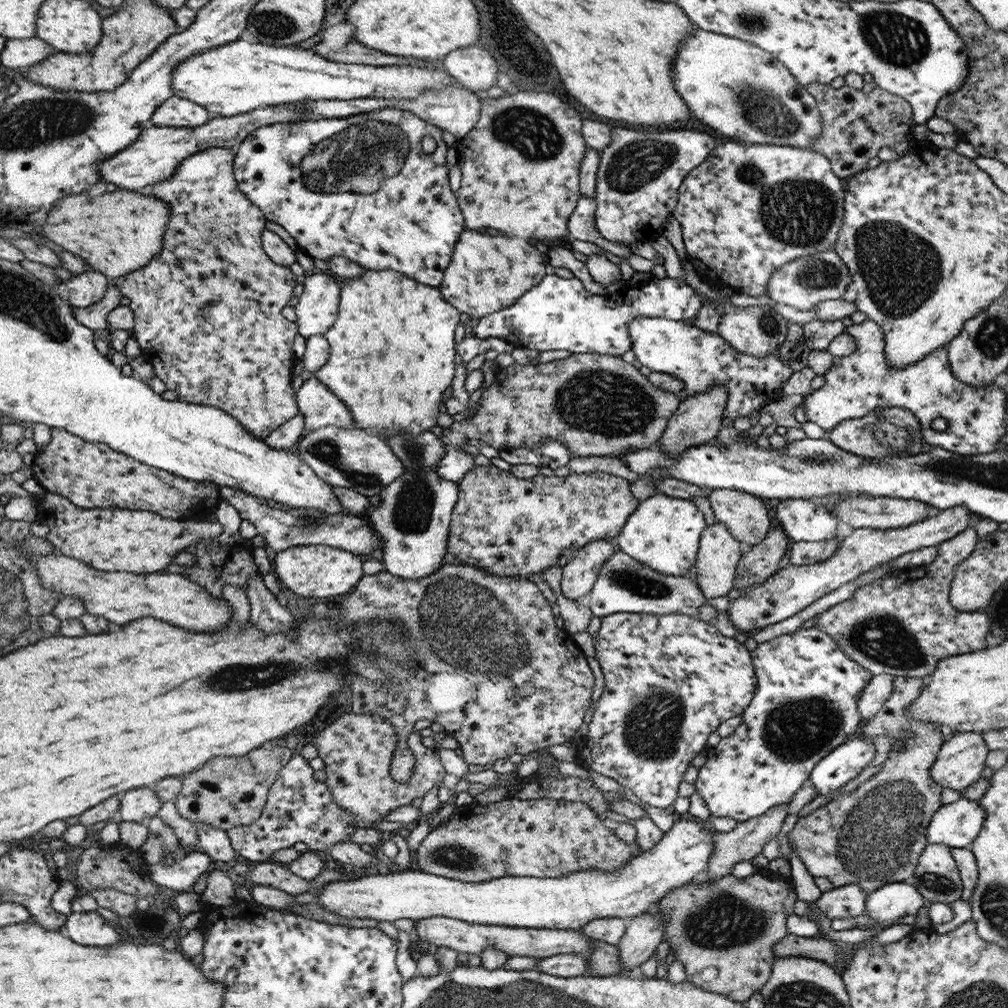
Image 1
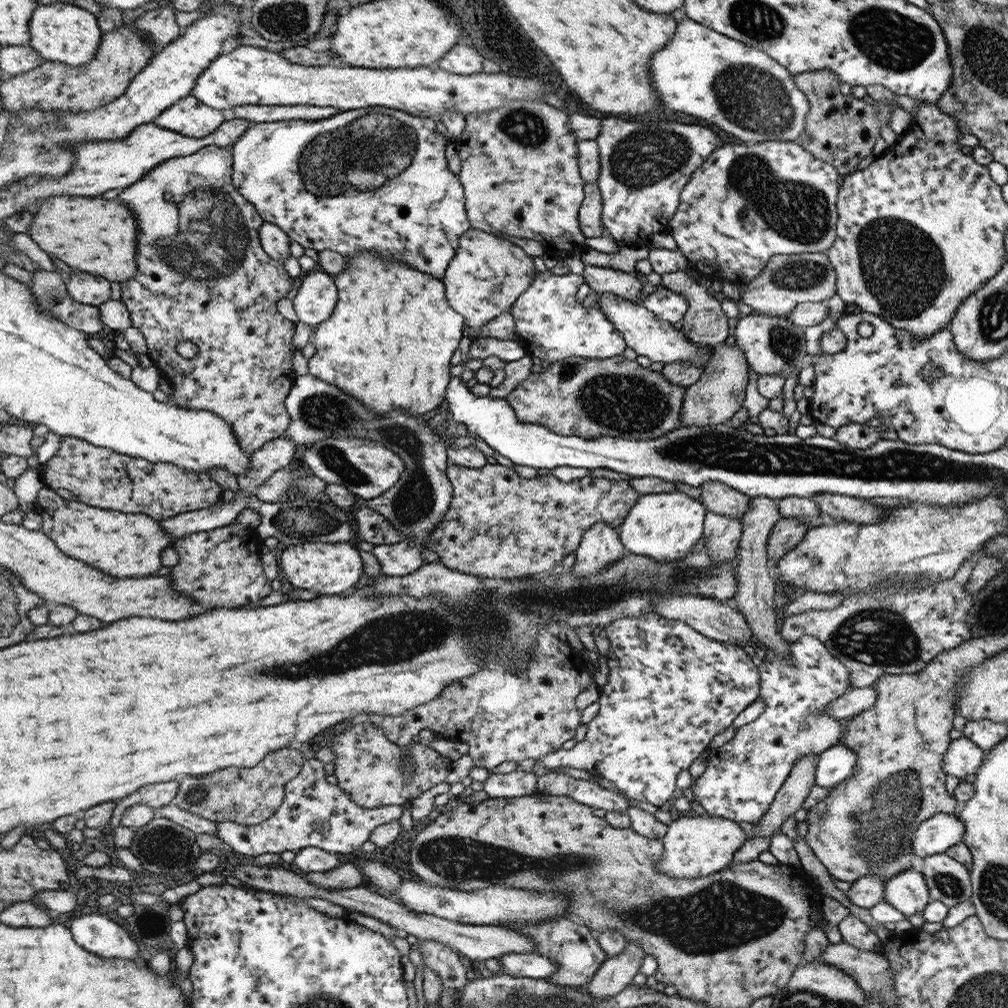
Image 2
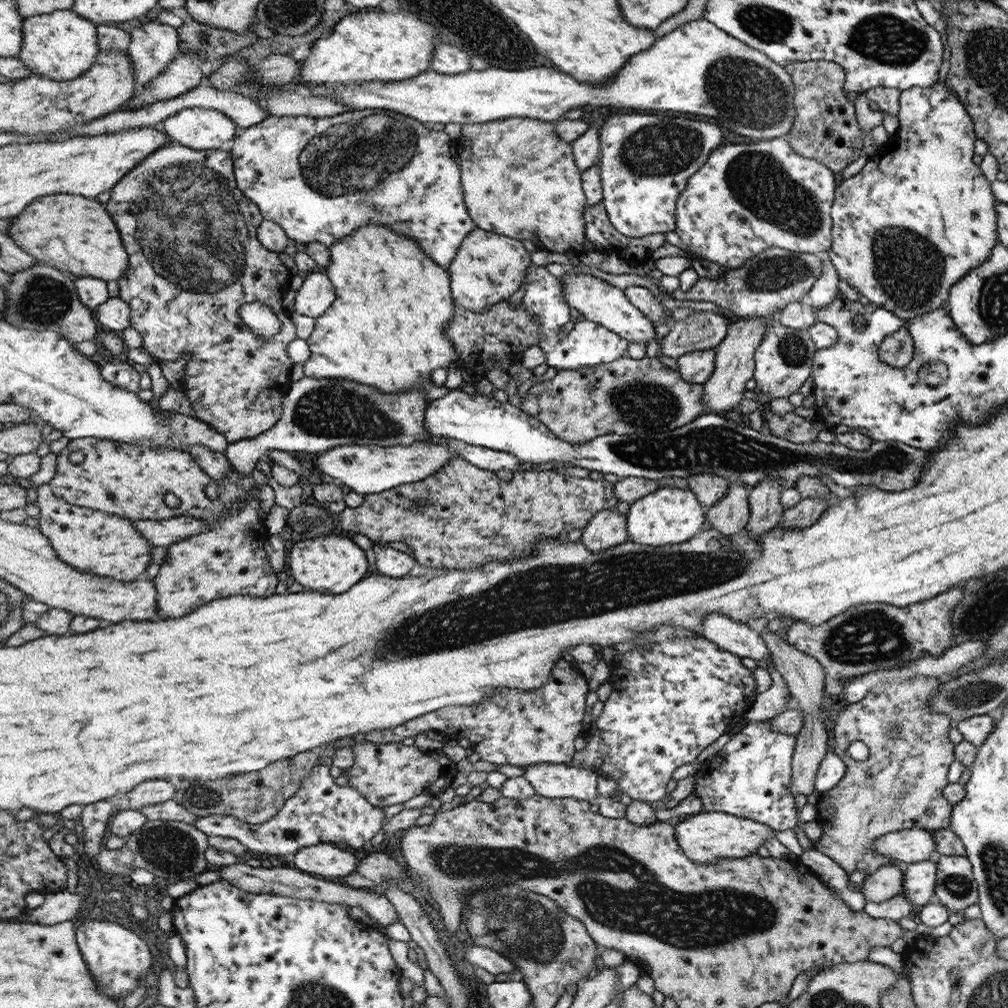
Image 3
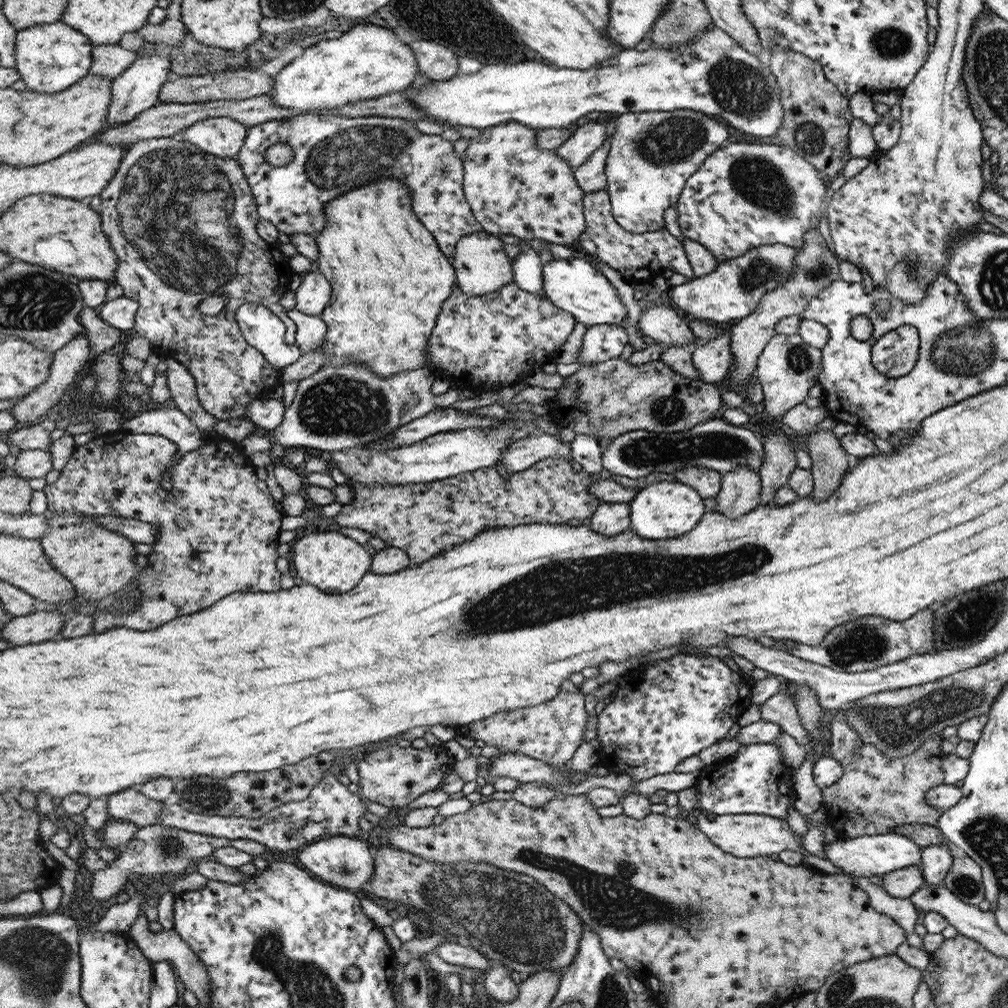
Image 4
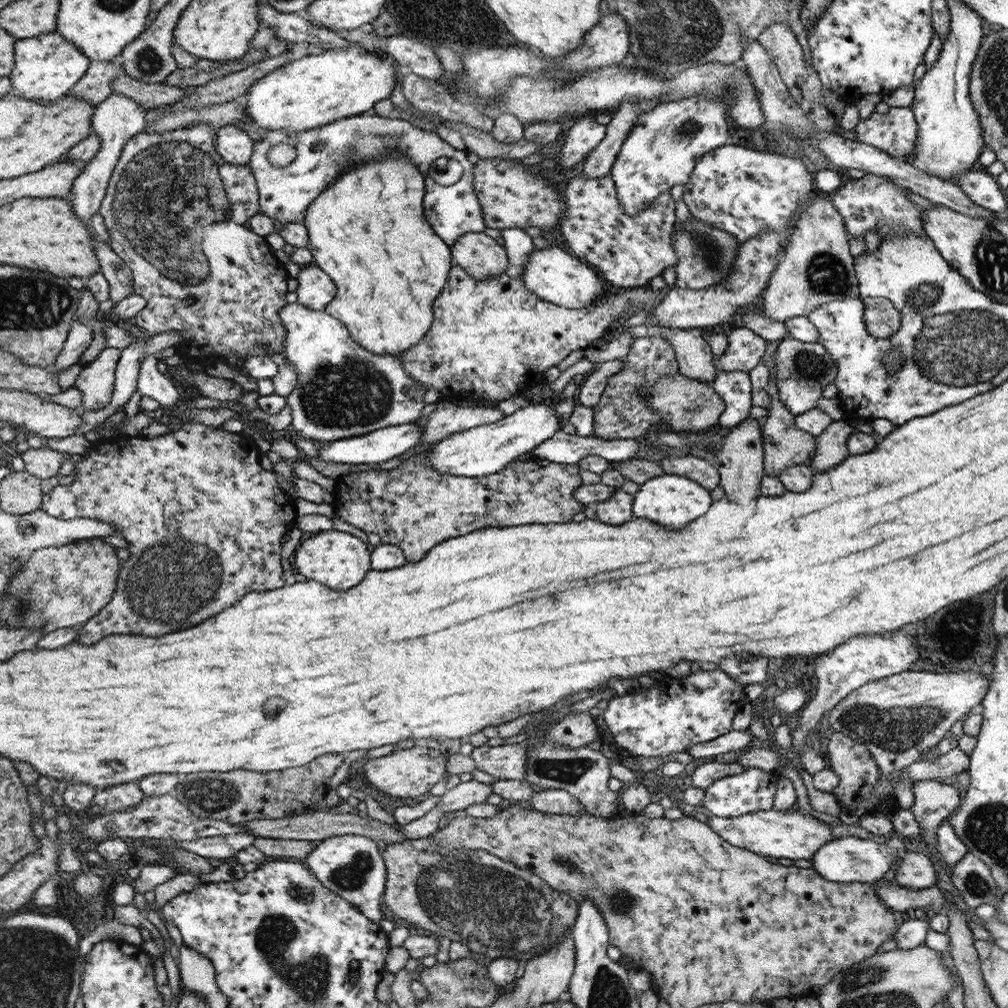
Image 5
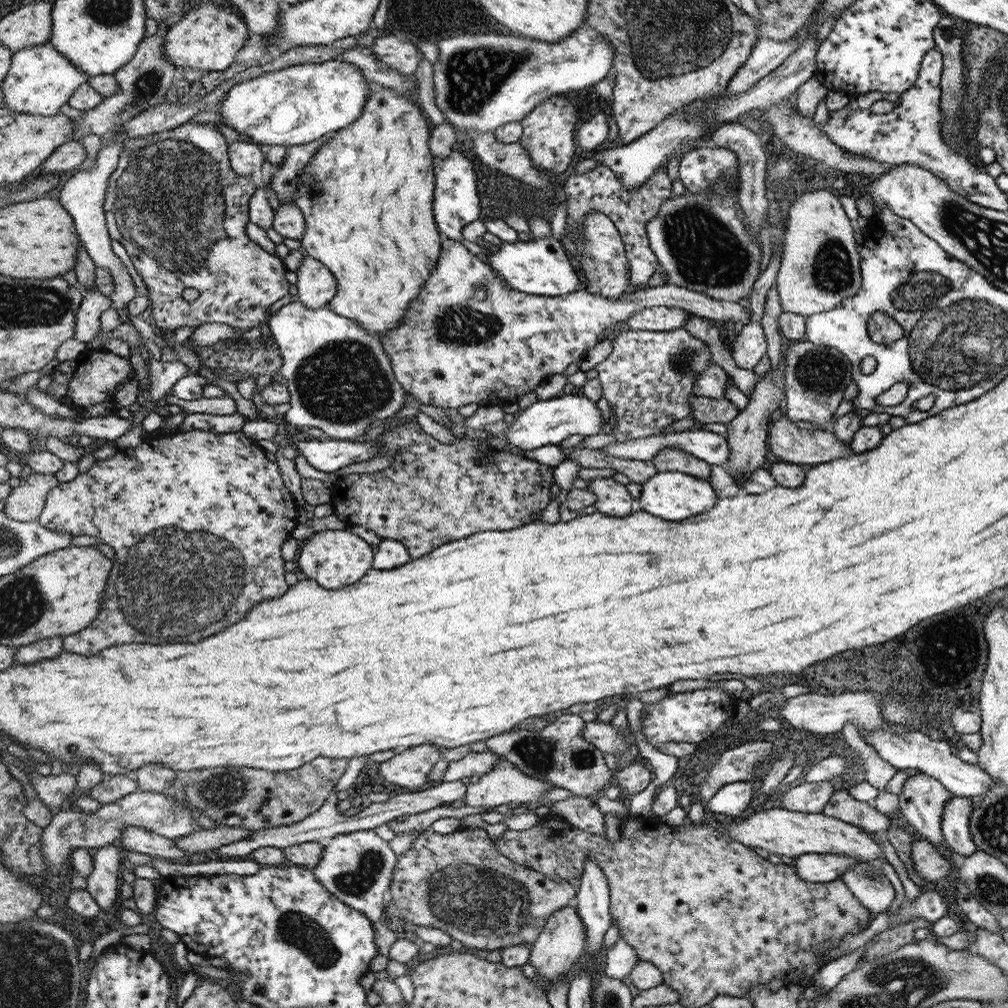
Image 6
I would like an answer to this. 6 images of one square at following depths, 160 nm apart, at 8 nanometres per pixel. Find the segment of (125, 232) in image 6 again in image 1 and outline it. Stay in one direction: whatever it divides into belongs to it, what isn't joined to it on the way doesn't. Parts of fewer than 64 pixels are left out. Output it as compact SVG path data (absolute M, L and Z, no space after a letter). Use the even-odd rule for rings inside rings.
M213 146L205 151L197 152L196 155L185 159L173 172L173 175L150 185L145 191L148 192L148 195L154 195L160 200L165 200L170 205L170 216L166 225L167 229L163 234L161 251L157 252L145 267L126 275L125 280L118 288L122 296L130 300L129 307L133 309L133 315L136 317L136 327L130 332L142 350L141 357L154 368L155 376L158 376L166 384L166 389L178 394L178 401L220 408L236 417L254 436L265 440L267 436L289 422L300 411L298 404L296 404L296 394L294 394L292 384L290 384L292 368L296 364L292 344L294 344L296 334L300 331L298 330L300 326L296 326L297 321L290 322L282 316L282 308L292 298L292 290L296 286L296 276L290 272L290 267L286 265L278 266L278 263L265 252L261 240L262 230L266 228L264 226L266 224L265 214L262 214L261 209L237 187L236 153L234 149Z

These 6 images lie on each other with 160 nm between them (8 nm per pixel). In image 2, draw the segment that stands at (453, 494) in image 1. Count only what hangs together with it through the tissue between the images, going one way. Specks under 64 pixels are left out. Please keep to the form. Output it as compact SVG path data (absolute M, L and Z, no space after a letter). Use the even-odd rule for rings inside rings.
M312 375L297 376L285 406L292 422L284 435L296 446L308 446L323 438L368 438L385 444L405 462L401 479L384 494L368 502L370 508L382 513L400 529L405 539L395 545L375 545L371 553L378 559L381 574L385 576L406 576L424 566L420 552L427 548L429 534L444 519L453 500L453 485L448 477L448 452L450 448L460 450L470 446L474 440L462 436L450 439L443 431L429 428L429 416L411 415L404 411L379 415L350 396L350 393L342 392L340 387Z

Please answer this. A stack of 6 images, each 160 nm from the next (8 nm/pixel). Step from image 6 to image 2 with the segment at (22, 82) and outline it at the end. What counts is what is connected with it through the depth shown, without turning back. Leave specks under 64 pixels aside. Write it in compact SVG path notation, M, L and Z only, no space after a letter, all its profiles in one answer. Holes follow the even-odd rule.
M72 2L38 5L33 12L29 31L32 33L29 45L43 56L44 61L63 62L74 67L83 66L96 58L103 35L97 16Z

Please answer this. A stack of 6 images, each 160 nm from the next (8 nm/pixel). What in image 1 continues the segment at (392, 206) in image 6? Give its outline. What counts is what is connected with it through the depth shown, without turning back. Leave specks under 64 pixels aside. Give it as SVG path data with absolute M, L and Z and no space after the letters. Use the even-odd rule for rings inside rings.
M366 269L362 276L342 279L340 314L333 327L323 335L330 344L330 358L314 376L321 380L322 384L325 384L333 393L336 393L338 400L341 400L342 404L345 404L346 408L351 410L354 420L357 422L357 428L371 432L374 432L374 428L376 428L380 434L386 434L386 436L380 436L382 439L390 435L397 435L398 432L402 431L408 431L413 435L417 435L424 431L434 430L436 414L440 410L440 402L442 402L444 390L454 380L454 366L456 366L454 364L454 358L456 358L454 332L456 332L458 322L460 322L460 311L444 299L440 287L431 287L430 285L419 283L412 277L395 270L377 271Z

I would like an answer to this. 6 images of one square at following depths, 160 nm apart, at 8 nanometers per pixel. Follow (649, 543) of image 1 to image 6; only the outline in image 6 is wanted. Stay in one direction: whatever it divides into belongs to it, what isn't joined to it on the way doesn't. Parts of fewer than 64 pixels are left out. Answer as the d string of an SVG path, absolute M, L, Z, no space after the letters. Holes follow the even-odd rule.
M658 472L655 476L643 482L641 486L639 506L642 511L672 522L708 512L714 507L714 504L717 504L716 500L718 500L710 482L682 472Z

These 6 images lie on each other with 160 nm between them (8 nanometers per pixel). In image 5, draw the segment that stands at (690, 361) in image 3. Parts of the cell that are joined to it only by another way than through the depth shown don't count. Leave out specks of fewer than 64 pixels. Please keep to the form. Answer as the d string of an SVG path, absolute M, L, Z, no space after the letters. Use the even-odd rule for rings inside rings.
M734 329L728 336L729 345L725 353L717 358L713 356L717 372L752 371L762 362L767 342L750 329Z

